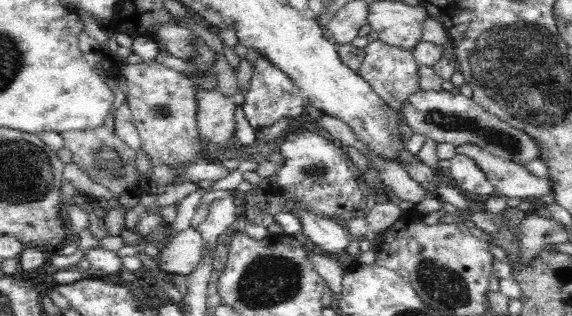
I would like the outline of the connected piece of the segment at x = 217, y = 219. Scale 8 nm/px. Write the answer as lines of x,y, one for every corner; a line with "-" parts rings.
231,196
211,201
209,214
198,227
199,233
204,237
205,250
212,250
216,246
216,237
225,233
226,229
231,230
237,213
234,199

